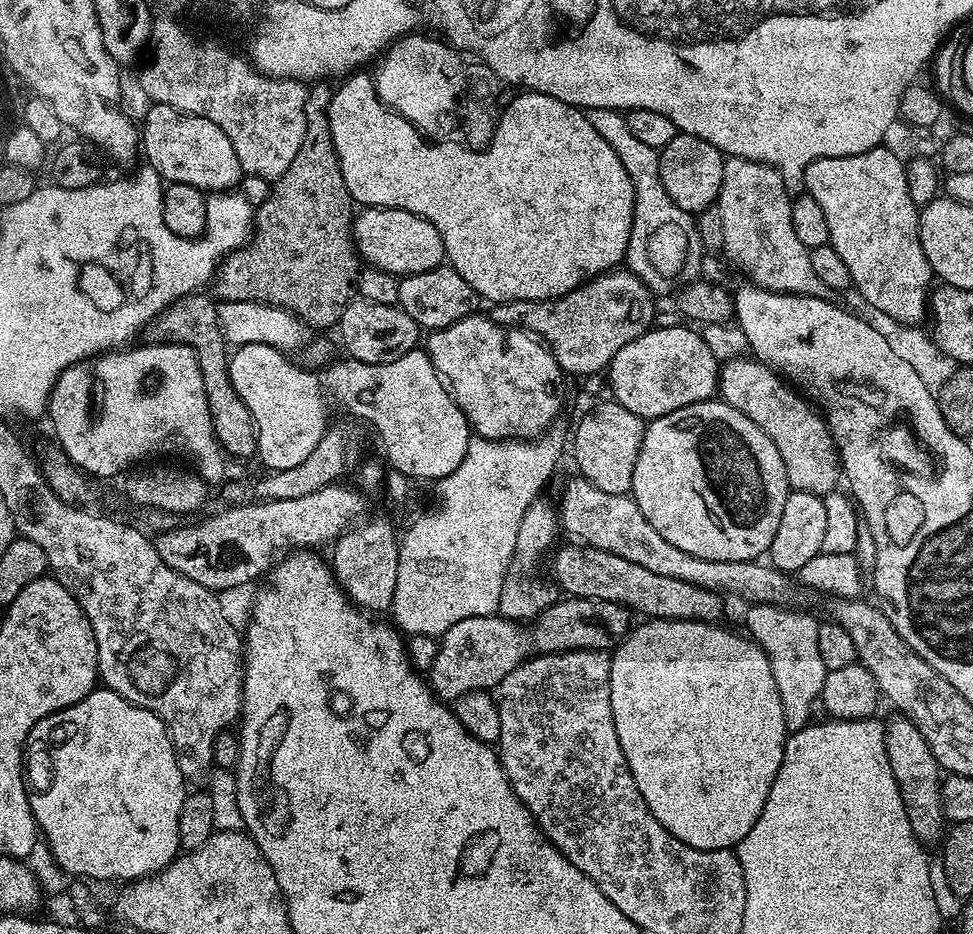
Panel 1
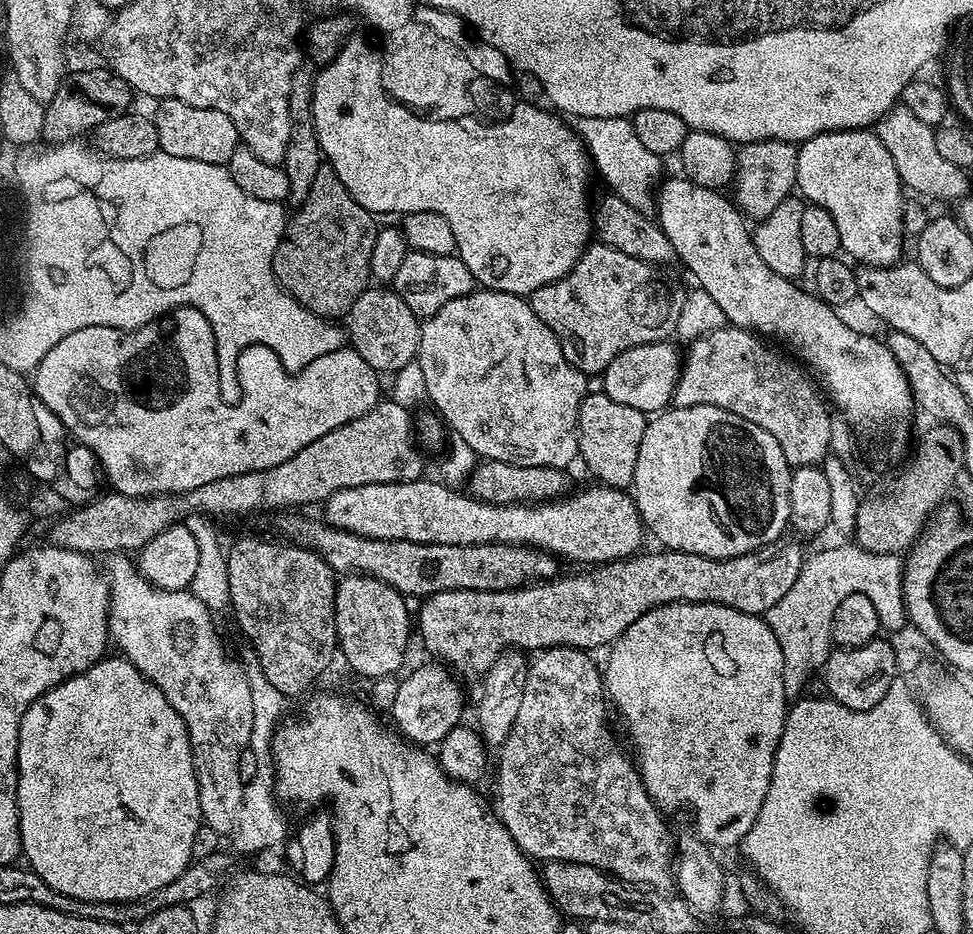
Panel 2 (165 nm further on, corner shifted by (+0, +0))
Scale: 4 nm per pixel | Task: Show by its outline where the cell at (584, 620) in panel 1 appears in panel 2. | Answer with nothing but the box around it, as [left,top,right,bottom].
[390,663,465,746]

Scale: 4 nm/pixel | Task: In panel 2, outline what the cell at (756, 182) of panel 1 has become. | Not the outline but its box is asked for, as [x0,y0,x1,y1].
[734,140,797,222]

